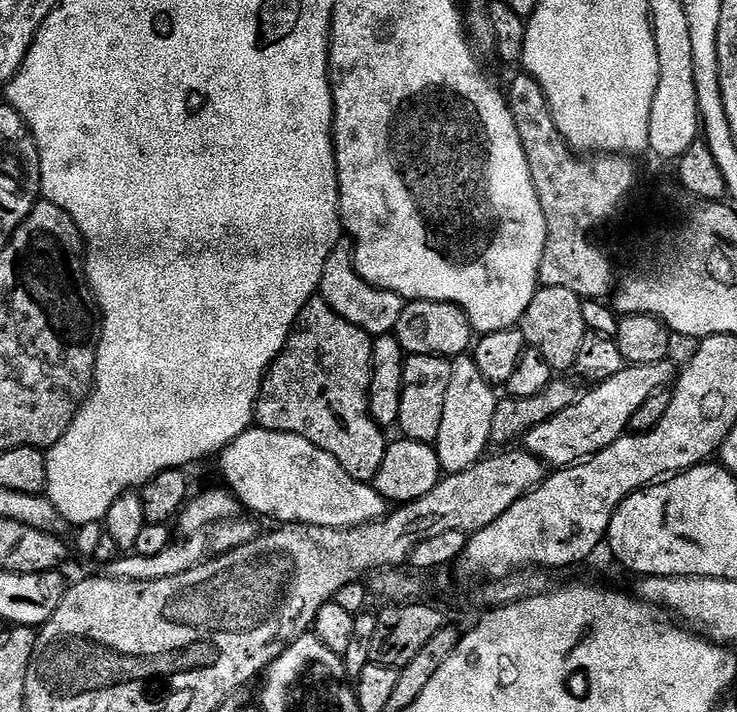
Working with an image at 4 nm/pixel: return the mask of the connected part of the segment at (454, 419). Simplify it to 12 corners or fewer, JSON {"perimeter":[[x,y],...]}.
{"perimeter":[[471,355],[455,357],[434,442],[449,475],[491,443],[498,399]]}

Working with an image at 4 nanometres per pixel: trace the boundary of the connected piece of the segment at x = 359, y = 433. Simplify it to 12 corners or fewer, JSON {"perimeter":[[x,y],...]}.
{"perimeter":[[313,298],[260,383],[255,423],[356,480],[389,441],[373,337]]}

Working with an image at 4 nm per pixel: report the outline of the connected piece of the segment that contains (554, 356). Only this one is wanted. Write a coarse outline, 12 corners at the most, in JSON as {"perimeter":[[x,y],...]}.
{"perimeter":[[540,288],[520,320],[529,349],[553,373],[576,367],[580,296]]}

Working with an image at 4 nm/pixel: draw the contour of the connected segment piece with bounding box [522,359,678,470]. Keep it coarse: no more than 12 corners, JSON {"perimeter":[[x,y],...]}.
{"perimeter":[[671,359],[627,365],[523,447],[570,468],[628,432],[650,394],[677,379]]}

